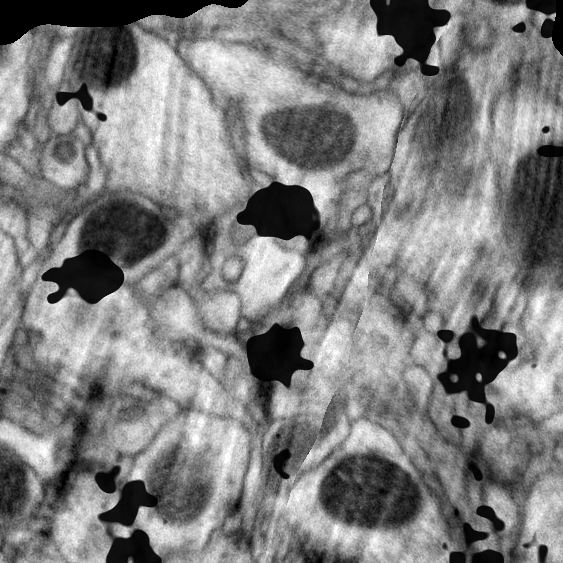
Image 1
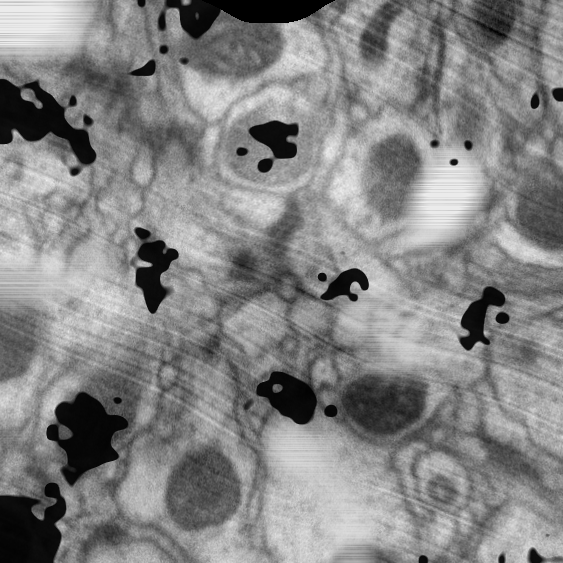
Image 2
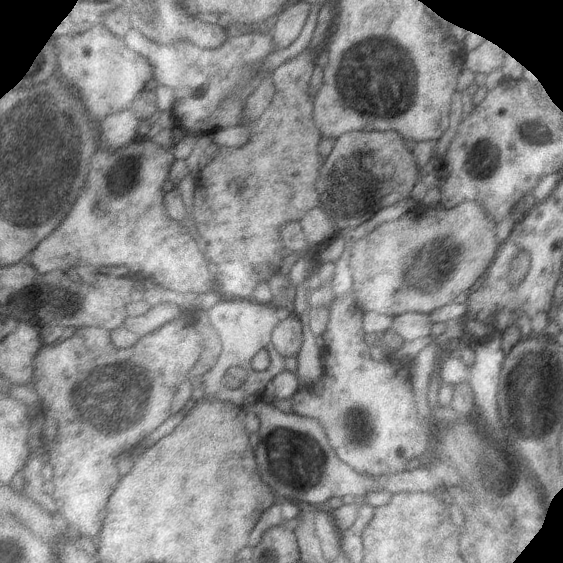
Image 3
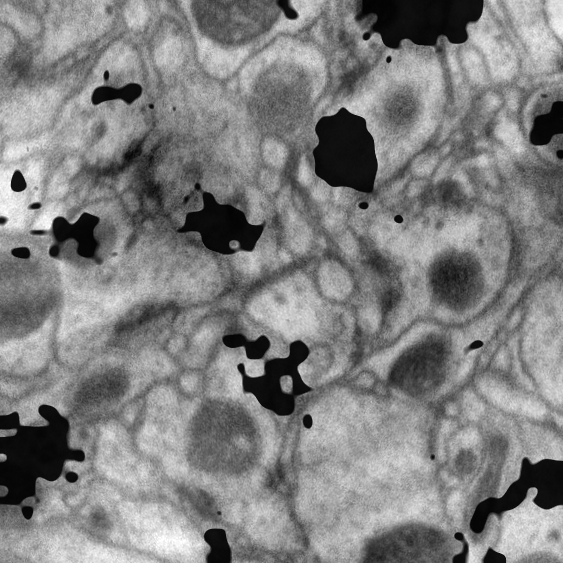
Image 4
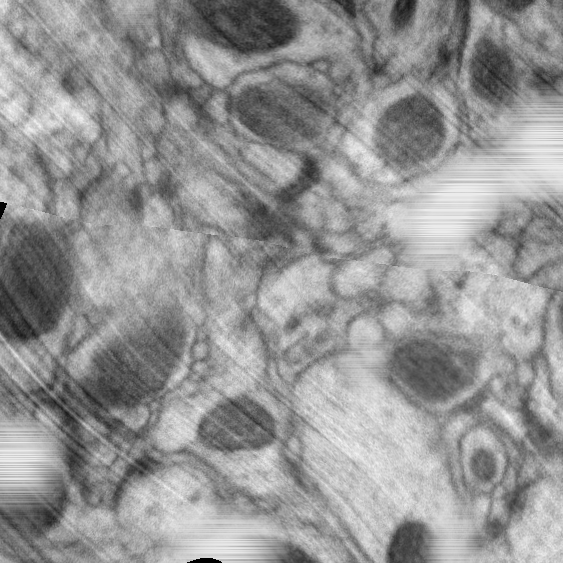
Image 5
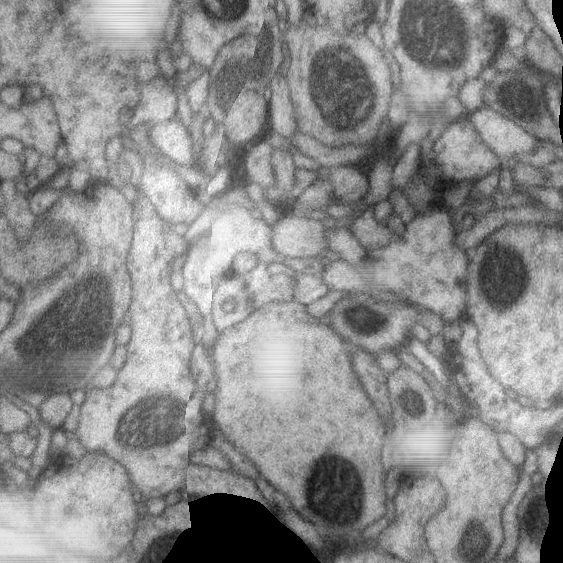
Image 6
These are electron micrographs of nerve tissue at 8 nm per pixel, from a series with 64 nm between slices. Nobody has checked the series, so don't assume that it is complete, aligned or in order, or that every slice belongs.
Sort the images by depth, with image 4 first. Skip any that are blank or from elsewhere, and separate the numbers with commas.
4, 3, 1, 2, 5, 6

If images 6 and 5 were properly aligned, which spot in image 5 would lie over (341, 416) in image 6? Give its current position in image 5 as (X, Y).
(419, 485)

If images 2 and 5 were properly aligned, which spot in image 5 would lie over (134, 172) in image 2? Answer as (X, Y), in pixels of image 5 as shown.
(145, 118)

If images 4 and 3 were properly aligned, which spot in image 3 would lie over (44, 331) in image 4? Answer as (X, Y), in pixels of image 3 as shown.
(38, 235)

